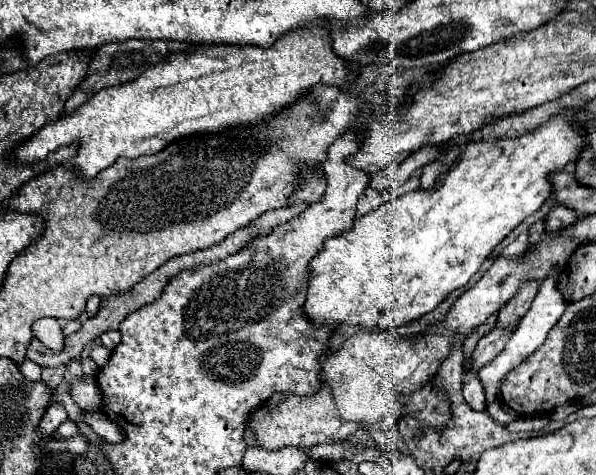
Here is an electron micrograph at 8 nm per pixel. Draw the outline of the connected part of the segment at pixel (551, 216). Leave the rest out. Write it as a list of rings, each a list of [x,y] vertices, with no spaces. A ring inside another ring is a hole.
[[[558,204],[554,206],[546,216],[544,216],[544,228],[546,230],[560,230],[560,228],[566,228],[566,226],[572,226],[574,222],[578,220],[578,212]]]

